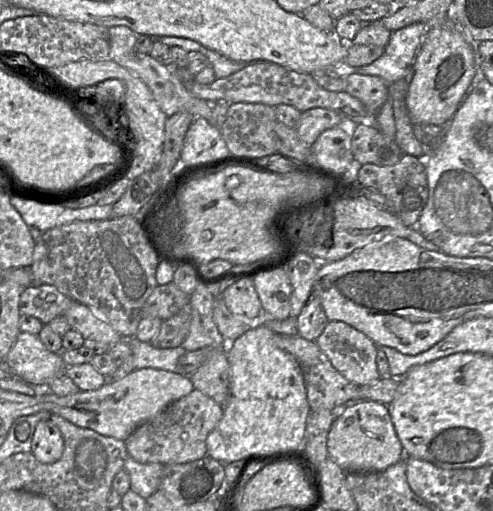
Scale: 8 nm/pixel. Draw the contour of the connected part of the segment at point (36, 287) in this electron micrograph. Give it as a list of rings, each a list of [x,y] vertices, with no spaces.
[[[32,284],[24,288],[19,299],[21,315],[27,314],[48,324],[59,315],[64,315],[72,299],[57,287],[49,284]]]

